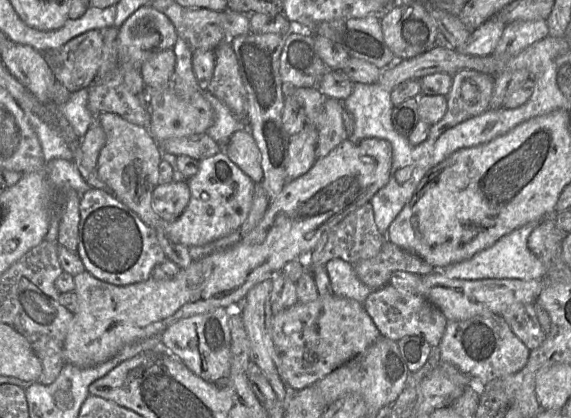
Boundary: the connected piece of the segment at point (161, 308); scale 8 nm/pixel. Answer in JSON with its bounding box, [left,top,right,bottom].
[64,138,392,368]

